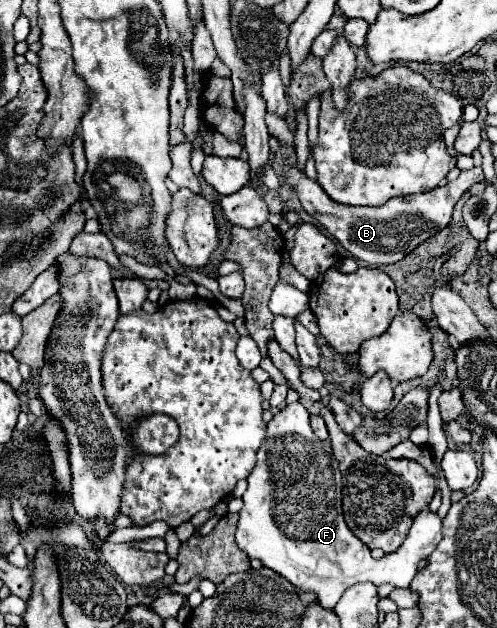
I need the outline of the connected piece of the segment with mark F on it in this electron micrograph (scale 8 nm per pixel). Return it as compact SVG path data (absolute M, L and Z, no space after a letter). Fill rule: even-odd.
M287 404L273 420L267 424L267 434L263 446L257 452L257 466L251 470L247 478L247 490L243 494L243 508L239 512L239 524L235 532L237 546L249 556L263 562L263 566L275 570L283 578L287 578L297 590L315 592L319 596L319 604L325 610L333 610L339 602L341 594L357 584L371 582L375 586L391 584L395 588L409 588L413 576L417 574L417 566L421 560L429 558L441 540L441 518L437 512L429 508L417 512L413 518L413 526L405 538L405 542L397 548L397 552L385 554L381 560L375 560L369 554L369 548L349 530L343 518L341 508L341 470L335 460L333 450L327 450L325 442L319 440L309 422L311 414L301 404Z

